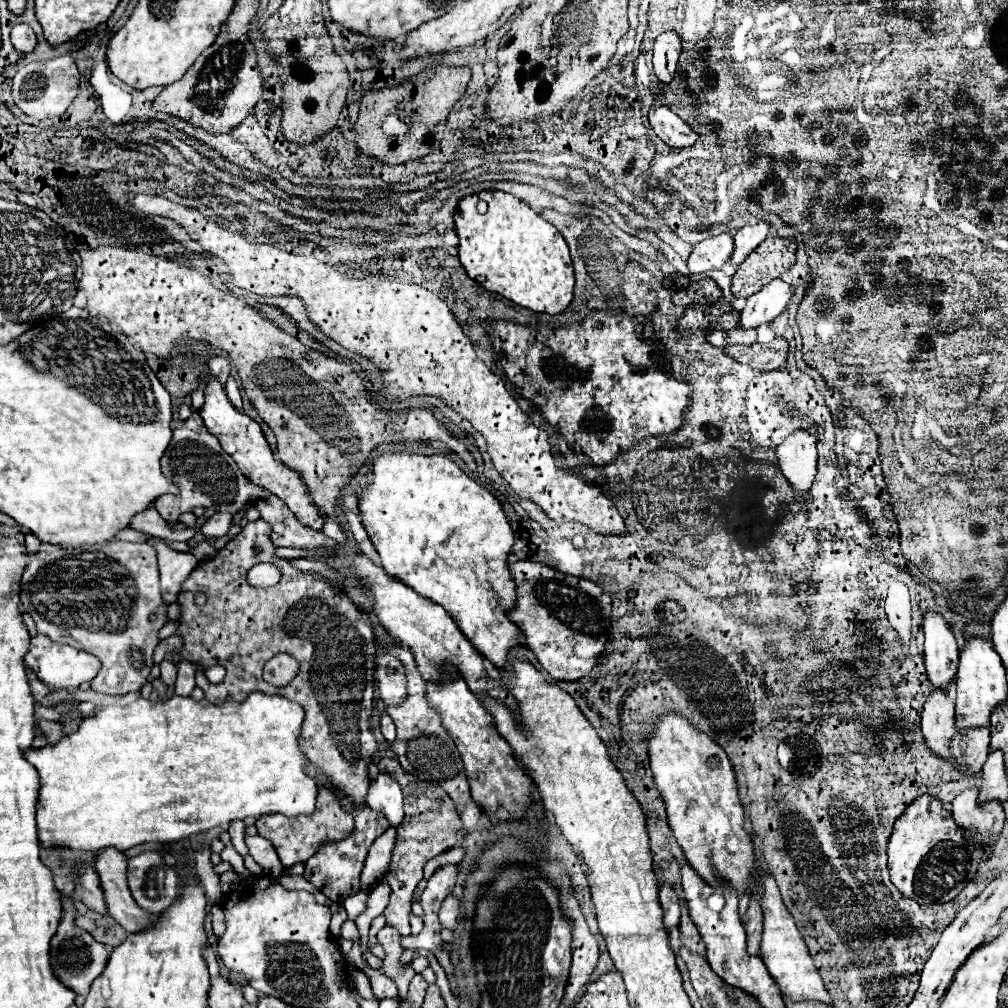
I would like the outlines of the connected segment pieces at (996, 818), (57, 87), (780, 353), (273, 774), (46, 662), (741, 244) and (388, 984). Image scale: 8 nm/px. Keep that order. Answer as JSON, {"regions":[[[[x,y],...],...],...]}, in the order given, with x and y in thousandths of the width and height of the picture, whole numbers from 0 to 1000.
{"regions":[[[[968,780],[954,784],[944,796],[944,810],[958,821],[958,827],[966,829],[966,833],[974,833],[974,837],[982,841],[996,819],[996,800],[990,794],[972,798],[970,788],[972,784]]],[[[63,54],[63,56],[52,58],[52,60],[30,62],[28,65],[20,67],[14,75],[12,95],[24,113],[30,113],[30,115],[42,119],[48,115],[62,115],[65,111],[65,107],[71,103],[71,99],[75,97],[77,83],[79,83],[79,71],[77,71],[71,56]]],[[[768,335],[764,341],[724,343],[720,345],[720,351],[724,351],[734,361],[742,361],[748,367],[756,367],[756,369],[778,367],[782,353],[782,339],[780,335]]],[[[248,687],[244,694],[234,696],[232,692],[226,692],[220,698],[210,698],[204,692],[192,694],[188,690],[177,690],[173,688],[167,694],[145,694],[137,692],[129,700],[107,700],[99,702],[93,710],[83,712],[79,718],[79,724],[62,730],[54,740],[46,738],[44,742],[28,742],[26,744],[26,754],[38,764],[40,770],[40,790],[36,798],[36,815],[38,815],[38,831],[44,835],[44,839],[63,839],[71,843],[91,843],[97,845],[101,841],[113,839],[117,843],[127,843],[135,837],[143,835],[177,835],[183,833],[190,827],[204,825],[208,821],[228,817],[232,813],[242,813],[244,810],[260,810],[260,808],[270,808],[278,806],[282,810],[308,810],[312,806],[313,798],[313,788],[315,788],[315,776],[313,772],[306,766],[308,756],[304,748],[298,742],[298,726],[300,726],[300,716],[302,716],[302,702],[296,696],[286,694],[284,690],[276,688],[262,688],[262,687]]],[[[36,629],[30,633],[30,645],[26,647],[24,655],[44,679],[48,679],[50,683],[65,683],[65,685],[75,685],[81,677],[89,677],[101,661],[93,649],[71,643],[67,639],[52,637],[48,631],[42,631],[42,629]]],[[[758,218],[732,226],[728,232],[728,254],[724,256],[724,260],[732,264],[762,234],[762,230],[764,230],[764,222]]],[[[367,962],[365,968],[367,968],[367,976],[369,976],[373,990],[377,990],[377,992],[379,990],[397,990],[393,976],[385,968],[381,968],[377,962]]]]}

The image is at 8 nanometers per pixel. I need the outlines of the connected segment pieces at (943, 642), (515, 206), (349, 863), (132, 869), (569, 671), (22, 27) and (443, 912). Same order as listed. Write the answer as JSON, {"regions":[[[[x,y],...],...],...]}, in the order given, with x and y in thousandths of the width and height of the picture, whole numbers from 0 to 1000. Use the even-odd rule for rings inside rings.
{"regions":[[[[921,605],[921,607],[917,607],[915,627],[919,631],[919,635],[917,635],[917,657],[919,657],[921,673],[927,681],[938,681],[938,679],[942,679],[942,675],[946,673],[948,663],[950,663],[950,637],[944,629],[944,623],[940,621],[938,613],[933,607]]],[[[478,188],[474,192],[460,194],[450,212],[450,226],[456,238],[456,262],[464,274],[482,288],[530,310],[554,312],[565,302],[569,268],[558,232],[510,192]],[[472,198],[484,200],[482,212],[472,210]]],[[[343,792],[337,794],[337,800],[351,811],[349,827],[343,833],[319,837],[317,843],[310,851],[306,851],[302,857],[302,871],[310,875],[325,893],[335,895],[335,897],[339,897],[345,889],[357,883],[357,867],[359,867],[363,849],[365,849],[365,841],[375,829],[379,829],[387,821],[387,817],[383,817],[383,812],[375,810],[375,806],[367,802],[361,802],[359,806],[351,806],[351,800]]],[[[141,845],[129,851],[127,881],[141,903],[159,907],[175,889],[177,869],[173,861],[165,859],[157,845]]],[[[514,556],[504,560],[512,577],[512,599],[504,613],[514,619],[522,641],[550,675],[573,675],[589,663],[605,627],[605,591],[589,577],[554,567],[542,560]]],[[[14,24],[10,38],[14,48],[20,52],[32,52],[36,48],[36,34],[28,24]]],[[[444,889],[440,895],[438,895],[438,901],[435,905],[435,913],[438,917],[438,921],[446,921],[450,923],[452,921],[452,913],[456,911],[456,897],[450,889]]]]}

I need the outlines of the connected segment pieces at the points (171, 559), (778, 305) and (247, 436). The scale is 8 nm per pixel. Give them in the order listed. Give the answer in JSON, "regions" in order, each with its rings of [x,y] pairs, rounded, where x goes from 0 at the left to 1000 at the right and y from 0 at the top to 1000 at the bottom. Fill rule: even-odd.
{"regions":[[[[147,532],[147,538],[153,542],[157,548],[157,558],[159,558],[159,581],[161,581],[161,591],[163,595],[175,597],[181,577],[188,571],[188,567],[194,563],[194,554],[188,548],[175,548],[171,546],[163,536]]],[[[770,276],[764,282],[760,282],[754,290],[746,292],[740,298],[738,308],[734,310],[734,323],[736,325],[750,325],[758,319],[768,317],[772,312],[776,312],[786,296],[786,284],[778,278]]],[[[181,343],[181,345],[179,345],[179,351],[181,351],[181,355],[187,359],[187,363],[196,371],[196,383],[202,387],[202,403],[198,405],[198,413],[200,413],[206,429],[216,435],[216,438],[220,440],[220,444],[232,454],[232,458],[236,460],[236,464],[240,466],[240,470],[244,470],[244,474],[248,474],[252,480],[264,484],[266,488],[270,488],[270,490],[274,490],[278,496],[282,496],[282,498],[286,500],[286,504],[288,504],[296,514],[300,514],[300,518],[302,518],[304,522],[310,522],[310,524],[319,526],[321,516],[317,514],[315,504],[312,502],[310,494],[306,492],[306,486],[304,486],[304,482],[300,480],[300,474],[298,474],[292,466],[288,466],[288,464],[284,464],[282,460],[276,460],[276,458],[272,456],[270,446],[268,446],[268,442],[266,442],[266,438],[264,438],[264,435],[262,435],[256,419],[252,419],[248,413],[240,411],[238,407],[234,407],[234,405],[230,403],[230,399],[228,399],[226,393],[224,393],[222,383],[220,383],[218,377],[208,369],[208,363],[206,363],[206,359],[200,357],[200,353],[196,353],[188,343]]]]}

